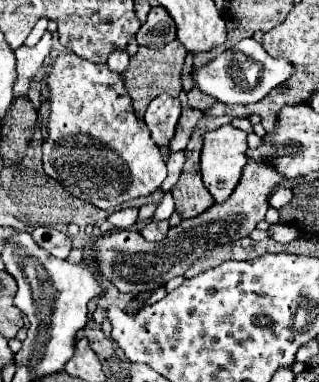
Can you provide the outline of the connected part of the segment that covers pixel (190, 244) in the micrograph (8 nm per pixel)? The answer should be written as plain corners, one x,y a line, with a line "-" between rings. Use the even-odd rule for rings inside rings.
249,161
245,165
243,177
225,203
215,203
205,213
171,227
167,237
161,243
145,241
137,231
111,231
93,239
91,257
97,263
99,273
109,279
121,293
141,293
153,291
159,285
165,285
169,279
183,275
205,251
215,245
225,245
249,233
257,227
269,209
269,197
285,181
285,175
273,171
265,161

